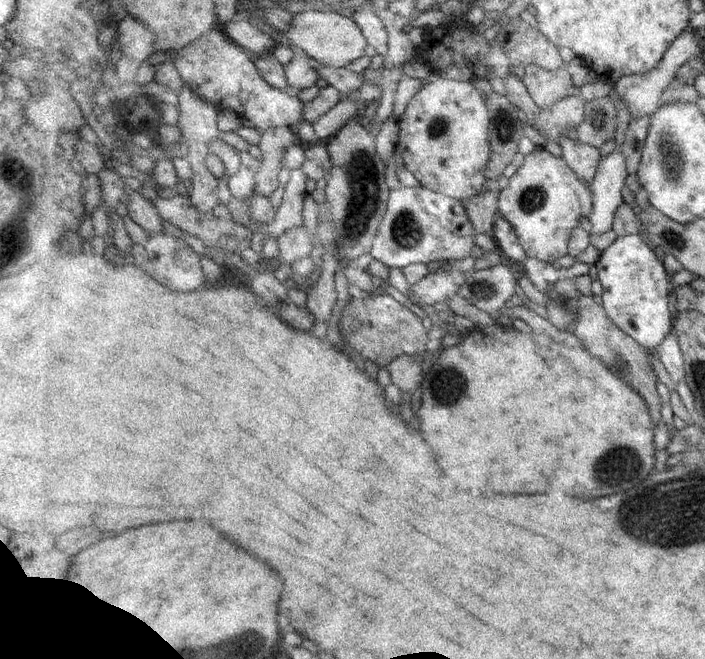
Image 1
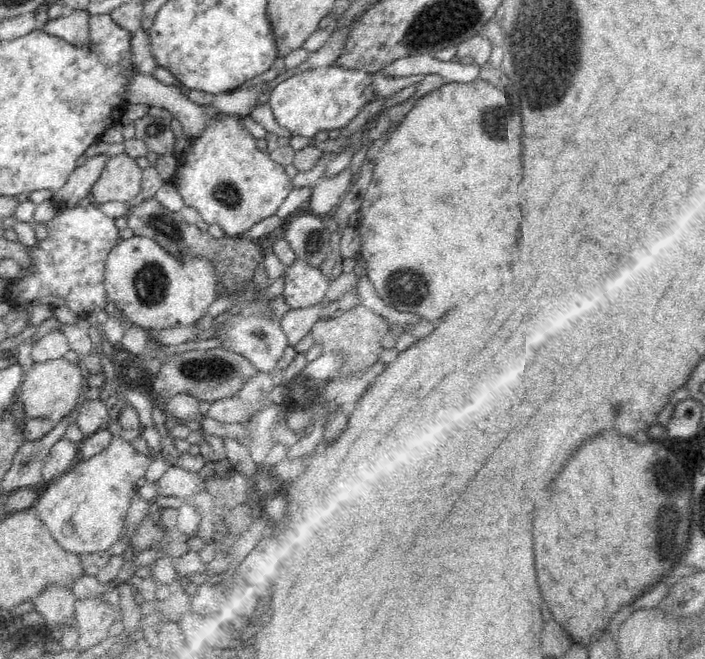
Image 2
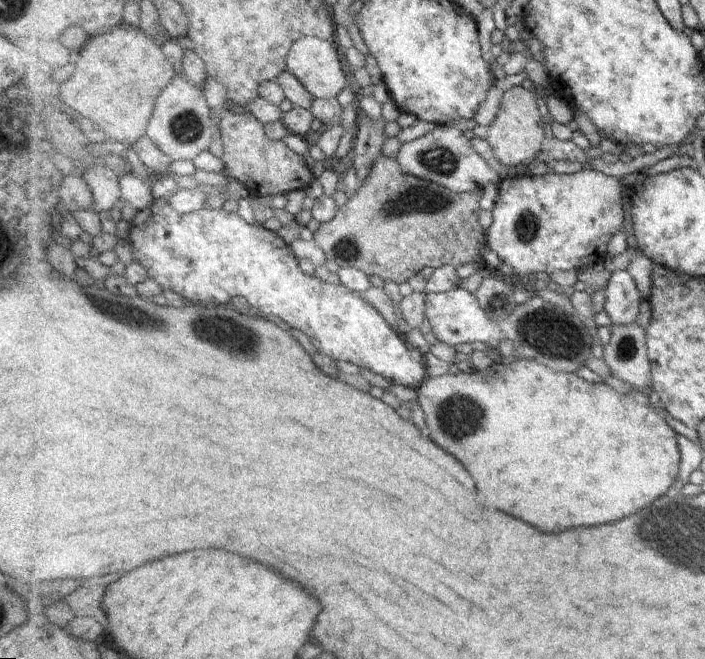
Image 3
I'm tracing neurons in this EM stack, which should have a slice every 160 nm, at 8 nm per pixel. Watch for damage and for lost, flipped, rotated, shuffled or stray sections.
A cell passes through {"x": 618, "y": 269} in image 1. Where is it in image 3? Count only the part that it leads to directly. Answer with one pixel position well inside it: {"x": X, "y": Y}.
{"x": 623, "y": 302}

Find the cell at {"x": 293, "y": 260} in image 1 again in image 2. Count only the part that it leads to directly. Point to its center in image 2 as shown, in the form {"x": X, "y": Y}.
{"x": 257, "y": 432}

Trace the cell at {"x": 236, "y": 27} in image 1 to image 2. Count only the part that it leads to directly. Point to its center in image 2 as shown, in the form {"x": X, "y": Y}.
{"x": 61, "y": 457}

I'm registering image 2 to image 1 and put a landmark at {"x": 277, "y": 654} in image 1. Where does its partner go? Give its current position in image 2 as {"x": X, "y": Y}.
{"x": 676, "y": 452}

